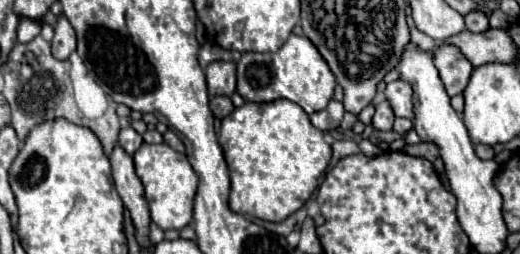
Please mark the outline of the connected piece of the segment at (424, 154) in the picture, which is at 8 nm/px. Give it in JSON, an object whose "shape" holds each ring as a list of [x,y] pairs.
{"shape":[[[435,142],[407,144],[407,146],[405,146],[405,152],[407,152],[407,154],[413,154],[413,156],[421,156],[421,158],[431,160],[433,166],[435,166],[435,170],[437,170],[437,172],[443,172],[443,160],[439,158],[439,150],[435,150]]]}

